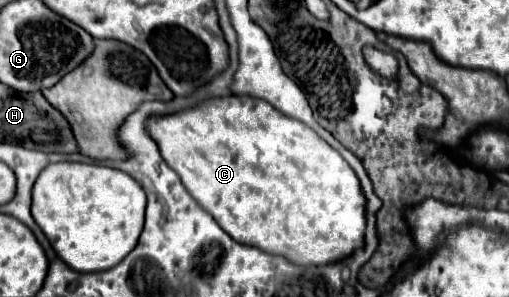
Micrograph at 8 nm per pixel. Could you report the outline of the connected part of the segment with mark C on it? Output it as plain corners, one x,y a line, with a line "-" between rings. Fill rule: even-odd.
249,96
213,98
213,100
207,100
207,102
203,102
195,108
179,112
179,114
151,118
149,120
149,134
153,136
153,140
157,140
163,160
179,174
179,178
181,178
183,186
187,188
187,192
219,222
219,226
233,240
237,240
241,244
247,244
247,246
255,246
255,248
259,248
267,254
273,254
273,256
283,256
295,266
329,266
329,264
335,264
335,262
341,262
341,260
353,256
357,250
361,250
365,246
367,198
361,190
361,182
359,182
357,174
353,170
349,170
349,164
345,162
345,158
337,150
333,150
321,136
317,136
309,126
281,114
279,110
269,106
269,102
249,98

